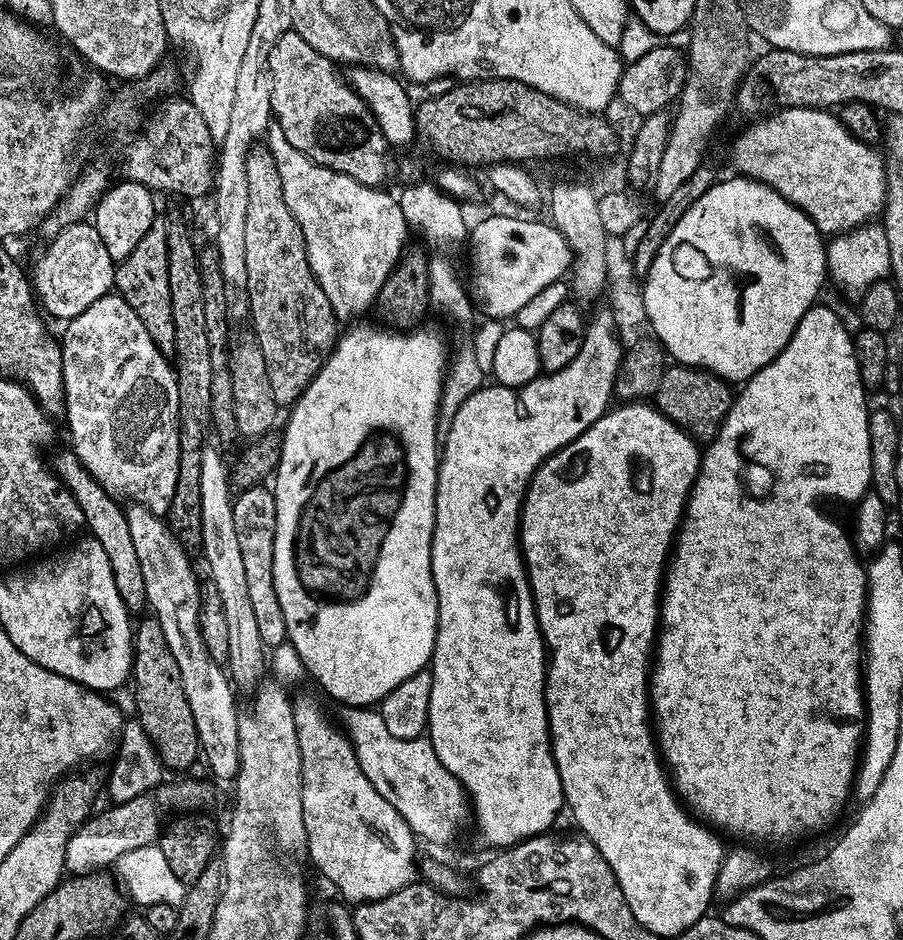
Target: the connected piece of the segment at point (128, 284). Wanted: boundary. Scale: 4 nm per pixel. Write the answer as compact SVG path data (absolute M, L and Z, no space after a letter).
M158 218L152 223L146 230L146 234L142 234L134 250L130 250L128 257L116 264L115 289L138 314L138 318L142 318L150 338L158 346L160 353L169 358L175 357L174 319L171 314L169 267L167 265L166 222L163 218Z

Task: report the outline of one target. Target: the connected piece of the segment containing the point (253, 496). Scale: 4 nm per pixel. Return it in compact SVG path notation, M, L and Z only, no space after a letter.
M257 486L245 488L235 497L232 509L234 510L234 530L238 530L238 546L242 550L242 562L246 566L248 587L252 589L252 604L254 616L258 618L258 628L269 649L277 648L288 638L286 618L282 618L282 606L278 602L278 594L274 590L274 534L276 533L276 494L271 487Z

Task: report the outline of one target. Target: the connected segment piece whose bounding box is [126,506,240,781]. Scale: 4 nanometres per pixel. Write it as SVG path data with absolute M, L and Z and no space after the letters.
M132 506L127 509L126 515L130 538L142 565L142 578L146 581L148 608L162 626L162 634L166 634L166 642L170 642L170 650L178 661L182 690L186 690L186 702L190 702L190 710L194 714L203 763L212 767L214 775L231 781L239 770L240 717L236 696L232 693L233 681L229 673L210 658L210 650L206 650L206 642L202 642L202 630L198 630L201 581L196 581L196 572L188 561L189 553L157 513Z

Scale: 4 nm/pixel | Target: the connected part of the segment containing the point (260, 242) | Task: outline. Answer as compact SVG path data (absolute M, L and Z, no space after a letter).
M254 146L246 158L246 274L248 275L248 306L250 321L256 331L254 343L262 350L266 370L270 378L270 390L277 405L291 406L299 400L308 383L320 373L326 357L336 347L338 321L336 311L330 306L326 290L312 273L308 261L306 242L302 230L290 206L286 204L286 194L282 190L282 177L267 146Z

